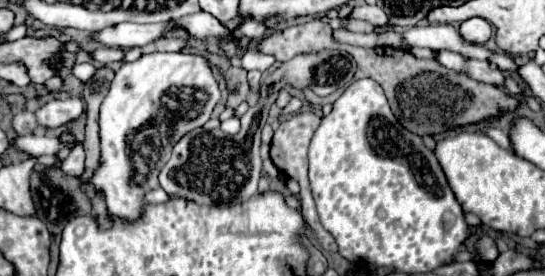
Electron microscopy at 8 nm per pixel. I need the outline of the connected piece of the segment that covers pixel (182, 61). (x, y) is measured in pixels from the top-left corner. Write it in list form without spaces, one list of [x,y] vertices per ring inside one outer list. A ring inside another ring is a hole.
[[[176,51],[176,53],[150,53],[150,55],[142,55],[142,57],[140,57],[138,61],[134,61],[134,63],[124,63],[124,65],[116,71],[114,81],[112,81],[112,85],[110,85],[110,91],[108,91],[108,95],[106,95],[102,107],[100,107],[100,161],[98,161],[98,171],[94,171],[94,175],[90,177],[90,185],[92,185],[96,191],[102,191],[110,215],[116,215],[116,217],[122,217],[122,219],[128,219],[128,221],[140,217],[140,213],[142,213],[142,203],[144,203],[144,193],[150,191],[150,189],[156,189],[156,187],[158,187],[158,173],[160,173],[160,169],[164,167],[164,163],[170,159],[172,145],[174,145],[184,133],[188,133],[188,131],[192,131],[192,129],[196,129],[196,127],[202,127],[202,125],[210,119],[210,113],[212,113],[214,105],[218,103],[218,99],[220,99],[220,87],[218,87],[218,81],[214,79],[214,75],[212,75],[212,65],[210,65],[210,61],[208,61],[206,57],[196,55],[196,53],[186,53],[186,51]],[[174,89],[178,89],[178,93],[180,93],[180,97],[182,97],[182,115],[174,115],[174,113],[172,113],[170,119],[164,119],[164,131],[162,131],[162,135],[160,135],[160,131],[150,131],[150,139],[144,139],[144,145],[142,145],[142,147],[134,147],[134,143],[132,143],[132,135],[138,133],[140,129],[148,127],[150,123],[154,123],[158,115],[162,117],[162,115],[166,113],[166,111],[162,109],[162,107],[164,107],[164,105],[162,105],[162,99],[164,99],[164,95],[168,95],[168,93],[174,91]]]

